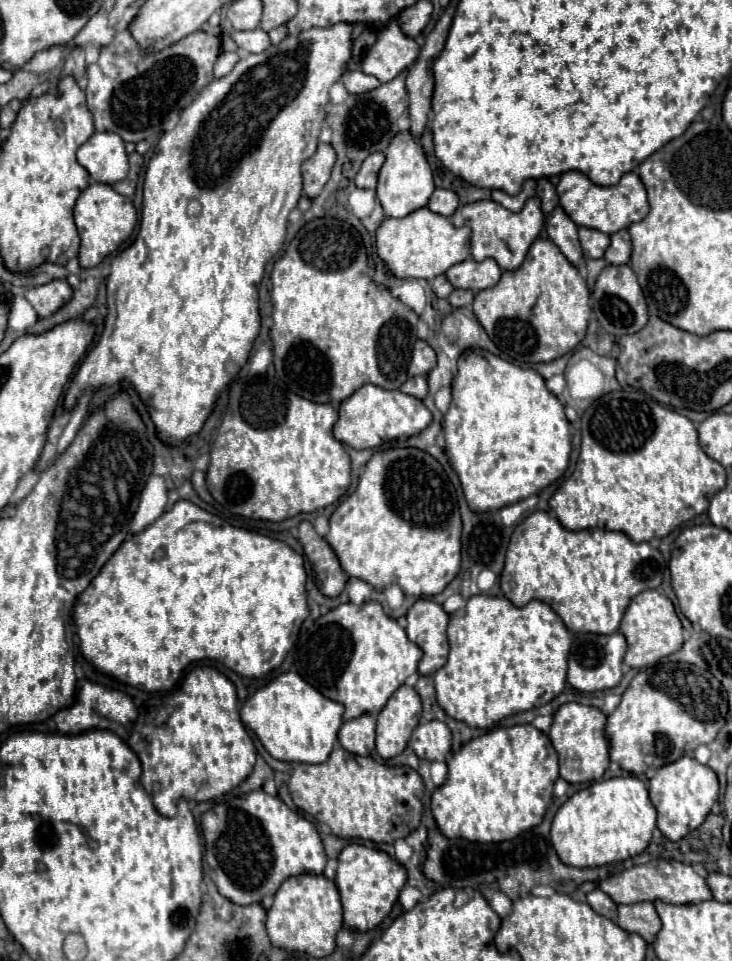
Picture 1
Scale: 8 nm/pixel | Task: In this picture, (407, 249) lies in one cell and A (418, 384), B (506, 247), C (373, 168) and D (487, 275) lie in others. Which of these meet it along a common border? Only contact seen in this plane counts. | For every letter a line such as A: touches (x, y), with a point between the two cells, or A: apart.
A: apart
B: touches (470, 233)
C: apart
D: touches (456, 264)

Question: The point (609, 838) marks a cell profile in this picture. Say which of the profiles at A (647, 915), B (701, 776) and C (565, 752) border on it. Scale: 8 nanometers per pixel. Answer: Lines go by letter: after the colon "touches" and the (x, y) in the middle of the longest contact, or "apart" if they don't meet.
A: apart
B: touches (652, 804)
C: touches (593, 781)

